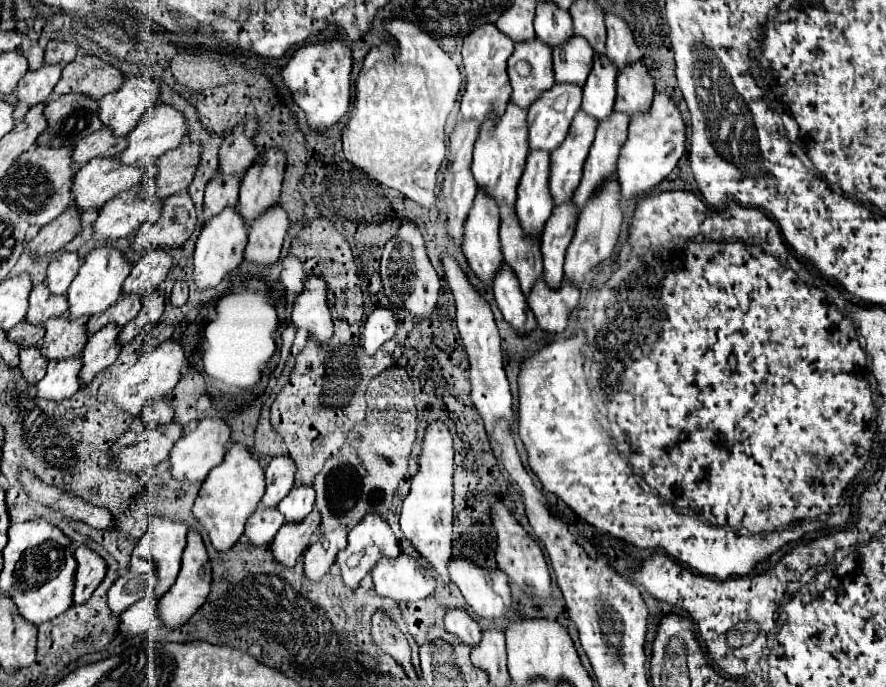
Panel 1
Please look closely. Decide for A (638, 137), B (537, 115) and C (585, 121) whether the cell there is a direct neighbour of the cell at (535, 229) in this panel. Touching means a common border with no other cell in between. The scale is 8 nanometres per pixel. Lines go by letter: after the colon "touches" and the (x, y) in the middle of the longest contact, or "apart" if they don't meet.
A: apart
B: touches (540, 149)
C: touches (548, 181)

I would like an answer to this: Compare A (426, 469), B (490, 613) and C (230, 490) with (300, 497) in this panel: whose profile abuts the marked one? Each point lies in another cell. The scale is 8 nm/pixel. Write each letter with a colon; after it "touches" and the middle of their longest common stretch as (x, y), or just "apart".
A: apart
B: apart
C: apart

